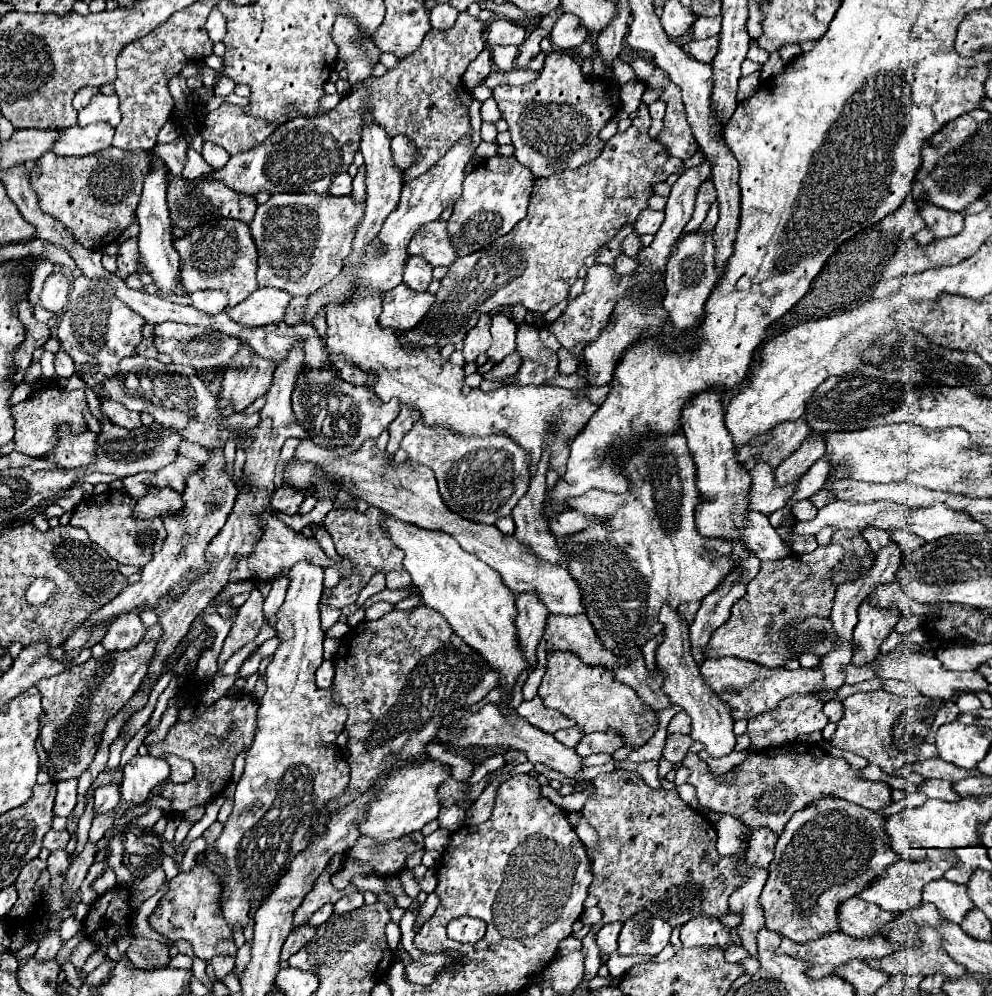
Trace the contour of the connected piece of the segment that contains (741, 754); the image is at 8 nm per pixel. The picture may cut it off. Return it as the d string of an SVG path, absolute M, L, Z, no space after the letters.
M747 749L738 752L733 751L731 754L721 757L720 759L711 758L707 752L701 752L699 757L705 761L714 772L727 772L727 770L741 764L750 754L752 754L752 750Z

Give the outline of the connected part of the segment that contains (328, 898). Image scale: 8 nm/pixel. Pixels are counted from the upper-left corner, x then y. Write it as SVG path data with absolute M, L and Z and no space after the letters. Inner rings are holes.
M325 869L319 878L317 878L317 882L315 882L313 890L305 896L303 904L295 910L295 916L293 916L293 926L301 924L303 920L309 920L309 918L311 918L311 914L313 914L313 912L315 912L321 904L327 904L327 902L335 904L337 900L341 900L343 896L347 896L348 893L353 891L357 891L356 886L353 884L349 884L343 890L333 888L330 882L330 872L328 869Z

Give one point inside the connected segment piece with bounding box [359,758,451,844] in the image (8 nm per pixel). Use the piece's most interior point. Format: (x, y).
(409, 800)

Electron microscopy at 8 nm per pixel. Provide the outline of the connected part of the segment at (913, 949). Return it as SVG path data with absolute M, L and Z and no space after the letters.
M921 928L921 940L921 946L907 946L903 952L887 956L887 960L871 960L867 964L887 972L889 976L943 974L947 980L957 980L967 974L967 970L945 952L941 942L943 936L939 936L939 932L931 928Z

